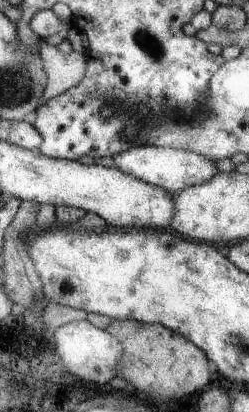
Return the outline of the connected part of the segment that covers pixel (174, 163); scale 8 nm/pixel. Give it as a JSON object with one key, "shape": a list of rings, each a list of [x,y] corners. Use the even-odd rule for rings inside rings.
{"shape":[[[163,146],[135,148],[116,156],[114,159],[117,161],[117,169],[121,173],[161,189],[166,189],[173,196],[182,192],[185,188],[210,180],[219,172],[215,160],[193,152]]]}

